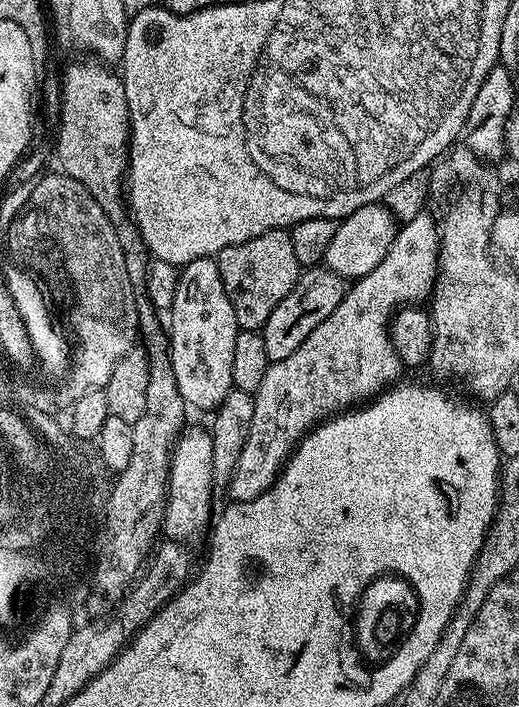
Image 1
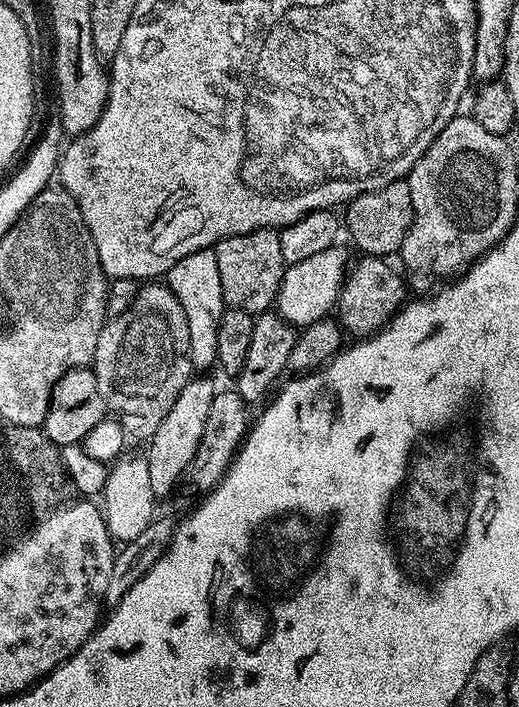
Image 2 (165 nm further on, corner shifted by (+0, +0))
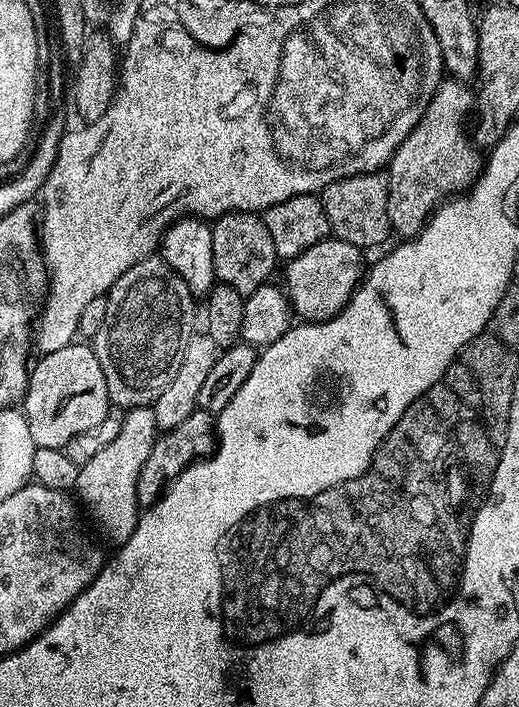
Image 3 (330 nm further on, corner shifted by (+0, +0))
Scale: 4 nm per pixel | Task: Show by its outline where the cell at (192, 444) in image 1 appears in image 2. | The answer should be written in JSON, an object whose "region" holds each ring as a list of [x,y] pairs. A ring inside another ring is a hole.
{"region":[[[197,375],[186,386],[182,386],[178,402],[170,406],[170,414],[162,418],[162,426],[158,426],[152,439],[147,441],[146,459],[149,464],[151,489],[158,498],[170,495],[175,490],[176,483],[184,480],[184,472],[198,450],[198,442],[202,442],[202,430],[206,430],[206,414],[210,414],[210,402],[214,402],[218,391],[218,385],[204,376],[207,375]]]}

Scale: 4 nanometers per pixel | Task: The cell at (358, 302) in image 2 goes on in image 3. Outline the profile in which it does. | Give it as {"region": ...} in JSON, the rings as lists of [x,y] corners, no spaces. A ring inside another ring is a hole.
{"region":[[[329,238],[310,246],[294,259],[287,261],[284,272],[283,291],[292,303],[292,311],[301,321],[317,324],[323,320],[333,320],[350,302],[361,280],[366,275],[365,253],[350,242]]]}

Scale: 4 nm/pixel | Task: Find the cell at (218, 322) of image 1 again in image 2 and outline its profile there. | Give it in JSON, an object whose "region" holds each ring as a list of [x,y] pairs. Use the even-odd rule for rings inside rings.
{"region":[[[203,248],[194,254],[186,254],[166,274],[168,289],[182,302],[182,311],[186,314],[186,326],[190,326],[190,358],[193,369],[208,370],[216,364],[218,350],[218,330],[220,319],[225,310],[222,294],[222,277],[218,275],[218,258],[211,248]]]}

